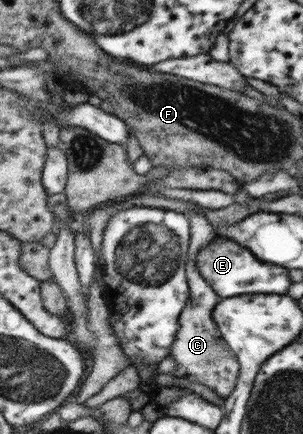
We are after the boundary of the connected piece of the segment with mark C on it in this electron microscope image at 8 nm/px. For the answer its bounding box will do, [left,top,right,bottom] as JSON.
[170,254,240,399]

